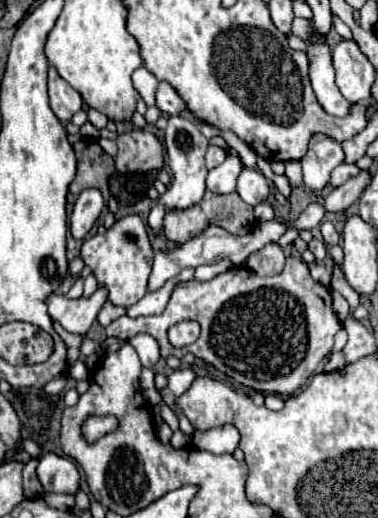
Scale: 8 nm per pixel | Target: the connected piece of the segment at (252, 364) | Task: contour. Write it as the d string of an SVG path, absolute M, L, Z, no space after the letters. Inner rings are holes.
M288 257L284 271L274 277L258 277L250 269L234 267L226 273L216 275L210 281L196 281L196 279L182 281L176 285L166 309L160 315L136 317L136 319L122 315L106 327L106 335L120 337L120 339L132 339L138 333L148 333L160 343L162 357L176 355L178 359L182 359L186 353L194 353L196 357L214 365L218 371L226 373L234 381L238 381L254 391L292 395L294 391L300 391L306 385L306 381L310 379L314 369L332 351L334 335L338 329L340 329L340 321L338 321L336 313L332 311L332 297L330 297L328 289L310 277L308 265L300 257ZM184 319L196 321L200 325L200 337L192 345L176 349L168 341L168 329Z

